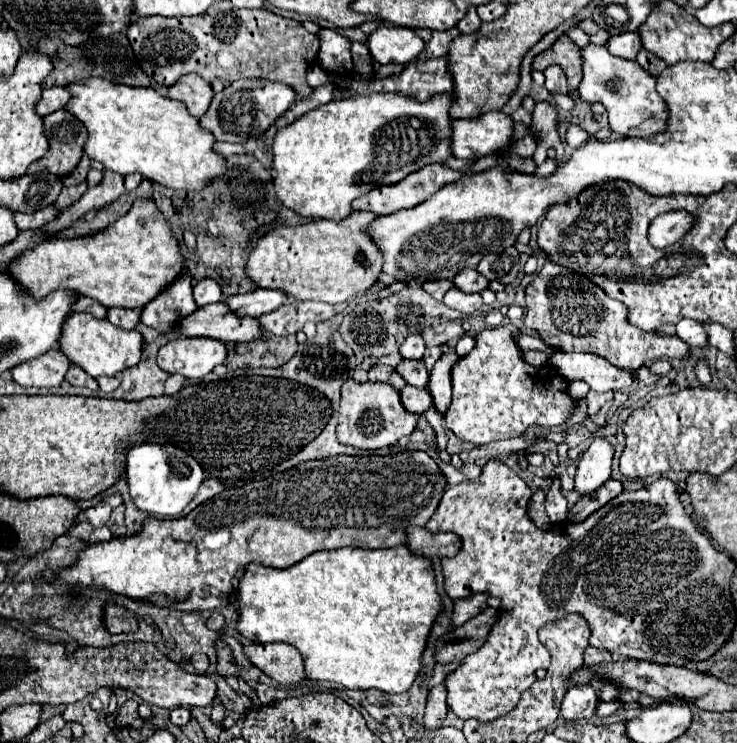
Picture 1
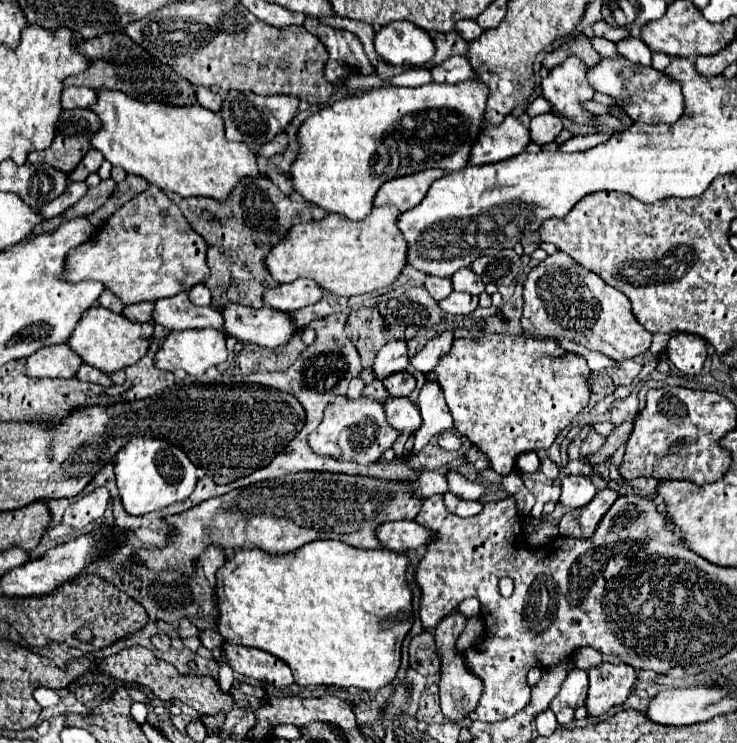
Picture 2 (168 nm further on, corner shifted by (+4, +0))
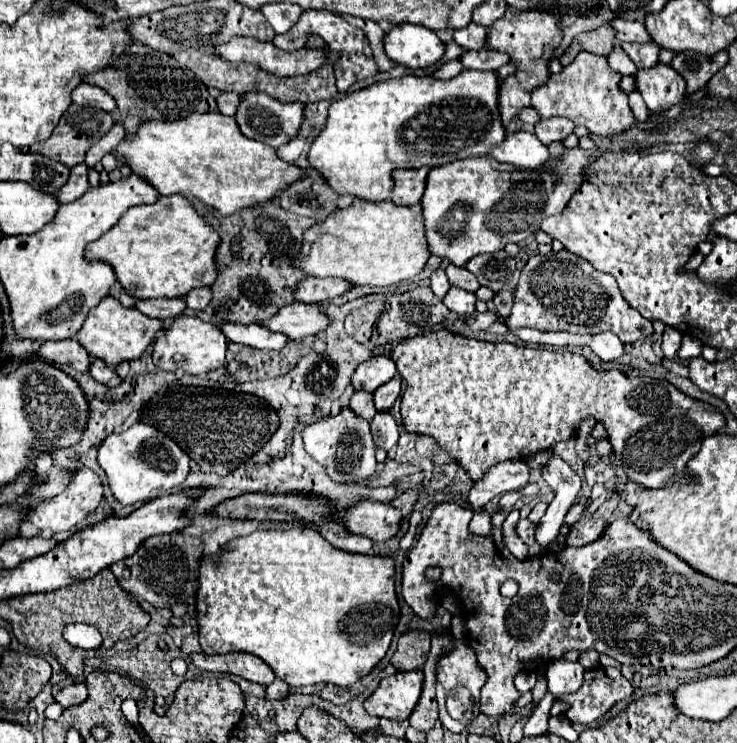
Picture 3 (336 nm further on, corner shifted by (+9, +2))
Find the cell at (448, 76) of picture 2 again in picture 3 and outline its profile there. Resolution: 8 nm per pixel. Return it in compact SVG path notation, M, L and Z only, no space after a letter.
M479 49L479 51L467 51L459 57L465 69L479 69L479 71L497 71L501 65L509 63L509 55L499 53L499 51L489 51L489 49Z

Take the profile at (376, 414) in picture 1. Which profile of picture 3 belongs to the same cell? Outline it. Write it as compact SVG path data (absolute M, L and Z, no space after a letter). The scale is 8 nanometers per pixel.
M341 409L337 415L327 415L315 421L311 427L303 429L305 451L321 463L333 481L355 481L361 483L375 473L375 439L371 435L371 425L367 419L353 413L353 409Z

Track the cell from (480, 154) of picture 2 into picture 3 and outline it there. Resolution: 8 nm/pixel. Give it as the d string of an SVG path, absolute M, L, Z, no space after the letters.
M527 131L507 133L491 155L495 155L495 151L497 151L495 159L499 163L513 163L527 169L537 169L549 159L547 147L539 143L539 139L535 139L533 133Z

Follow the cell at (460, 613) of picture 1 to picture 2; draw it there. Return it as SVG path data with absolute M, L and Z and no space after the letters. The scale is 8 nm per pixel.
M452 611L450 615L446 615L440 621L440 625L434 631L436 653L440 657L440 683L438 683L440 685L440 707L442 707L442 713L446 715L446 719L454 721L454 723L462 723L464 719L468 719L468 715L476 709L478 699L482 695L482 687L484 687L482 681L466 665L464 653L456 649L456 639L464 631L464 625L466 625L466 617Z

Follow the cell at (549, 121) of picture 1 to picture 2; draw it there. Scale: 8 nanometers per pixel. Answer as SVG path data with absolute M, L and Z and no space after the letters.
M552 111L534 117L532 123L530 123L530 135L532 135L532 141L538 143L538 145L552 143L552 141L560 135L562 129L564 129L564 125L562 125L560 115L556 115L556 113L552 113Z

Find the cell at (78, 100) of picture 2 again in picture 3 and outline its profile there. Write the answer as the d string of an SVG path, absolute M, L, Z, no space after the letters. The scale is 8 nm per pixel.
M81 83L79 87L75 87L75 91L71 93L71 99L77 105L93 105L107 113L113 113L117 107L115 99L109 93L105 93L103 89L95 87L95 85L87 85L87 83Z

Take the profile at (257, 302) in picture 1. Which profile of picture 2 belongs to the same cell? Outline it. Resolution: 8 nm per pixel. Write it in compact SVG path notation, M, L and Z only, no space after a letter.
M296 279L292 283L278 285L276 289L270 289L268 295L264 295L264 301L280 311L296 311L306 305L312 305L324 297L326 289L320 287L312 279Z

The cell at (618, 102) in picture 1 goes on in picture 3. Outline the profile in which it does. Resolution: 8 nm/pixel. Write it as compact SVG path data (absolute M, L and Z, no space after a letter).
M657 63L655 67L637 71L633 77L647 109L657 115L669 111L687 93L685 79L671 65Z

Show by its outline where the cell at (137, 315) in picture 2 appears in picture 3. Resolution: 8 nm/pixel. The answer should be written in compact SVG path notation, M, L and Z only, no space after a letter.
M149 299L149 301L139 301L135 305L141 313L157 319L169 319L177 317L185 311L185 301L183 299Z

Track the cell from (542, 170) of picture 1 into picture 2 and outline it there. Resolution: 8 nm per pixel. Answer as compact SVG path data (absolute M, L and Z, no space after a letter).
M590 133L590 135L576 135L572 139L568 139L566 143L560 145L562 151L582 151L582 149L590 149L596 143L602 143L604 135L602 133Z

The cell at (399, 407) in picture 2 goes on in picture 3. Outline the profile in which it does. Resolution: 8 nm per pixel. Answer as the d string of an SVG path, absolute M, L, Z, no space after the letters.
M379 411L371 419L371 431L373 431L377 447L385 449L385 451L389 451L399 439L399 423L395 421L395 417L389 411Z

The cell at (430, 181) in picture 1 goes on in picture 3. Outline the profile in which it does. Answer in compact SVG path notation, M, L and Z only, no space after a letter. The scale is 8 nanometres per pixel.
M399 169L391 179L395 179L395 187L391 191L391 201L395 205L417 205L425 191L425 179L429 169Z

